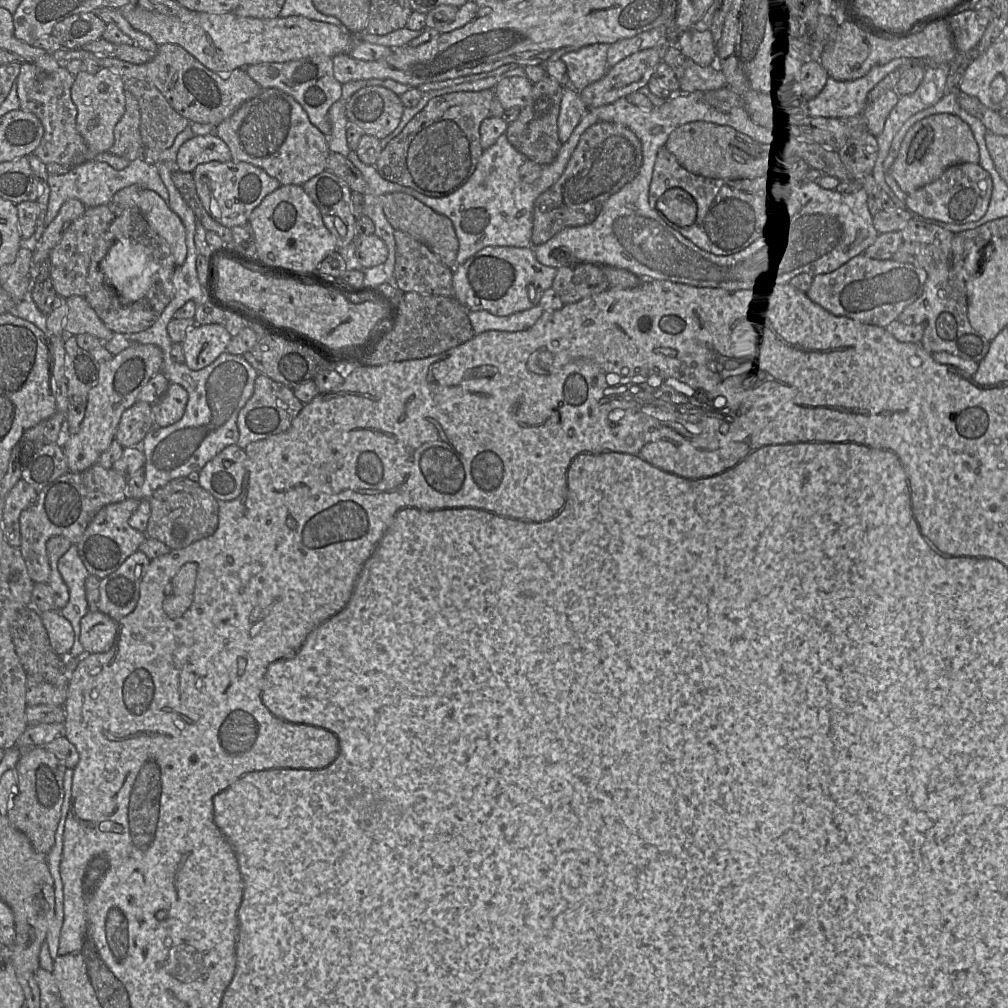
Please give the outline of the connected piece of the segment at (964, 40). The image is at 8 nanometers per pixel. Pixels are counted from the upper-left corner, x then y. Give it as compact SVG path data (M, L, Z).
M991 8L964 10L953 16L948 24L958 52L968 52L982 38L992 18Z

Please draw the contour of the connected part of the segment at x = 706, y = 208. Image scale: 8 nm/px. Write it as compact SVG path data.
M659 148L649 189L649 205L667 223L668 218L657 207L657 200L667 190L681 188L691 194L697 204L695 222L679 231L699 248L715 255L737 253L750 245L776 222L791 200L790 181L772 171L755 178L714 179L693 174L682 167L666 148Z

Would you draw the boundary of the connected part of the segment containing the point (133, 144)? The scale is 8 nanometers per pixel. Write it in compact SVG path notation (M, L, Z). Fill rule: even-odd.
M124 90L125 112L114 127L114 144L108 152L133 161L142 157L142 138L140 135L140 109L137 99Z

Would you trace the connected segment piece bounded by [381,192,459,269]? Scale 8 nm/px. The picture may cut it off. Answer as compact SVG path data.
M394 192L381 196L381 203L388 222L395 230L403 231L430 248L447 267L454 269L457 264L459 242L452 221L435 212L416 198L406 193Z

